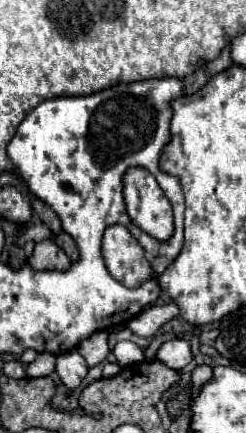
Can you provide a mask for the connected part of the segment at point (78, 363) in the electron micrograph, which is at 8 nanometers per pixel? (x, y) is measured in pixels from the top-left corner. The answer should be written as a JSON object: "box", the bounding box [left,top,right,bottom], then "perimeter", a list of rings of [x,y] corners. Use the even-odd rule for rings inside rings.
{"box":[57,349,87,391],"perimeter":[[[73,349],[73,351],[67,351],[67,353],[61,353],[57,355],[57,373],[63,381],[63,385],[73,391],[75,387],[81,385],[83,377],[87,375],[87,363],[85,359]]]}

